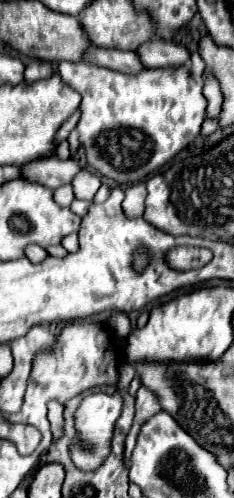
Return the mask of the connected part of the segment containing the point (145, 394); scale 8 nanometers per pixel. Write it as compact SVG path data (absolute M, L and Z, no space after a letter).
M140 387L138 389L138 395L136 395L136 417L134 417L134 425L132 425L132 429L128 433L128 439L125 441L124 458L127 464L135 448L136 439L138 439L138 433L140 433L142 425L150 417L154 417L156 413L160 413L160 411L162 411L162 405L158 401L158 395L152 393L148 387Z

